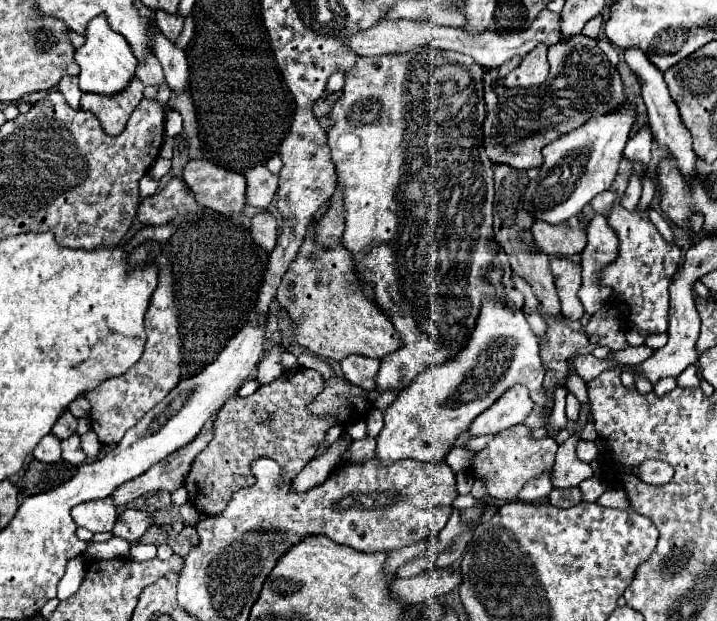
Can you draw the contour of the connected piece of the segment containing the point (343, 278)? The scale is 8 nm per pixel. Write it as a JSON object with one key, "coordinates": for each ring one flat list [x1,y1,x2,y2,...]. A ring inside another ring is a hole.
{"coordinates":[[311,220,307,224,303,244,299,246,299,252,285,272,275,296,289,312,295,328,295,342,313,354,333,358,337,362,349,354,363,354,379,360,385,358,385,354,391,354,397,346,401,346,397,330,361,292,359,278,351,268,351,254,341,244,327,250,321,248,315,240,315,230,317,220]]}

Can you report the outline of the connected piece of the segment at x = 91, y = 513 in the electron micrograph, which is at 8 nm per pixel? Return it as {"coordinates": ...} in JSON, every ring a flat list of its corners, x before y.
{"coordinates":[[99,498,81,502,71,508,71,516,77,526,87,528,91,532,109,532,117,520,115,504,111,498]]}

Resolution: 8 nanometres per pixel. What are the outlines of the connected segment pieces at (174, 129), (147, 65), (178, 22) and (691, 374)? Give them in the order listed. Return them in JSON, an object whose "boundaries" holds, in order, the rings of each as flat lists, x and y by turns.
{"boundaries":[[[167,114,165,116,165,134,167,136,177,136,181,132,181,124,183,124,181,114]],[[153,52,145,54,145,60,139,60,135,76,143,82,143,84,155,84,159,86,163,82,163,70,161,64,157,62,157,58,153,56]],[[157,10,157,26,169,40,175,40,179,36,179,32,183,30,183,24,185,24,183,14,179,14,179,12,169,14,163,10]],[[691,366,689,370,685,370,679,378,677,378,677,386,681,386,681,388,695,388,695,386,699,386,699,376,697,376,697,370,695,370,695,366]]]}

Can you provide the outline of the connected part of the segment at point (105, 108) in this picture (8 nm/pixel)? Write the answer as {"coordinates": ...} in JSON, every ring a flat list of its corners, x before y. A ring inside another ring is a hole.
{"coordinates":[[133,78,123,92,113,96,83,94,81,108,93,112,101,120,105,132,115,136,115,134,121,134,129,114,135,110,135,106,143,98,143,88,145,86,137,78]]}

